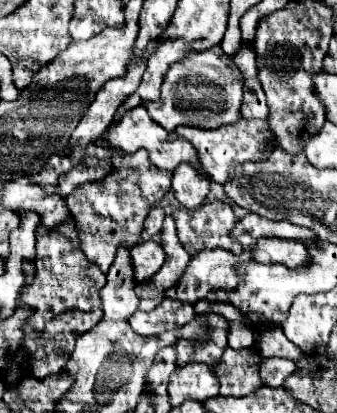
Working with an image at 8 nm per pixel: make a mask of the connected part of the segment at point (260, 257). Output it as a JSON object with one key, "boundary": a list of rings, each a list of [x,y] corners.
{"boundary":[[[260,238],[260,242],[252,248],[252,258],[256,262],[278,262],[288,268],[298,268],[308,262],[304,244],[278,238]]]}

